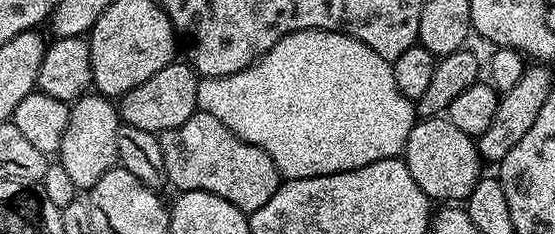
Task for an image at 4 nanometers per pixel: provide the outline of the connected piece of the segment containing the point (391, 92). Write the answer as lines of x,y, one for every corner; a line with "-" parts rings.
316,28
304,32
294,32
281,38
281,42
277,42
277,46
273,46
261,60
255,61
245,70
228,76
208,76
200,79
197,90
198,111
213,114
213,118
217,118
217,122
229,126
229,130
233,130
233,134
237,134
237,138
265,150
265,154
269,154
269,158
273,158
273,162
278,166
280,177
287,180
300,180
325,174
337,174
345,170
357,170
361,166
369,166
369,162
398,157
409,138
409,130
413,130
417,119
414,103
401,94
393,78
391,65
392,61
381,58
381,54
377,54
377,50
365,46
365,42
347,36
343,32
322,32

